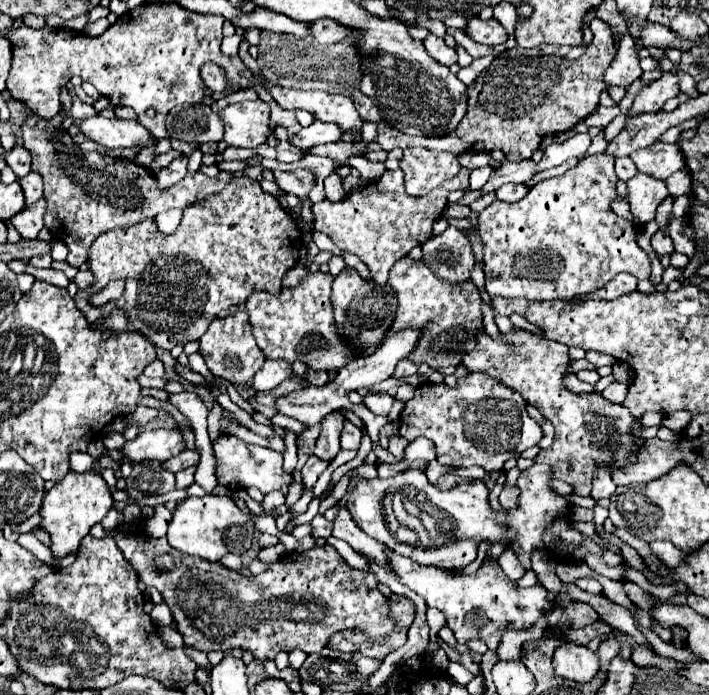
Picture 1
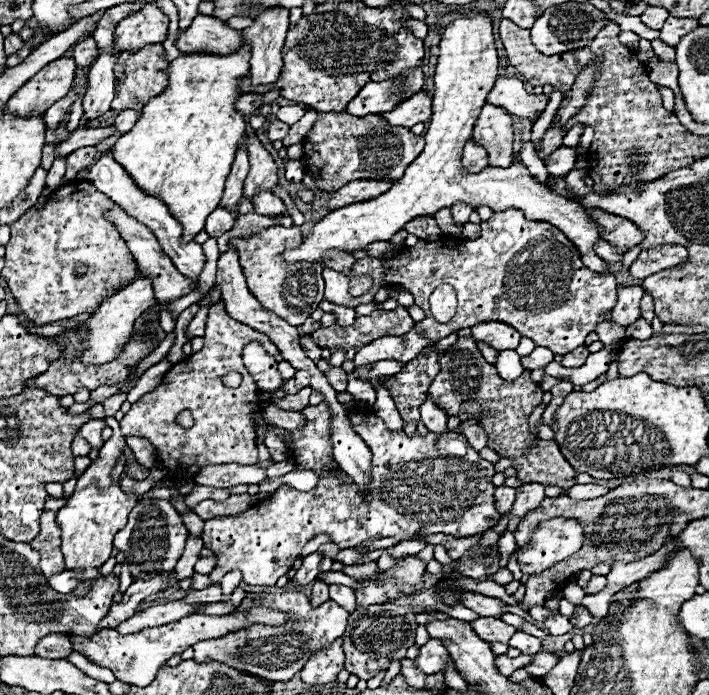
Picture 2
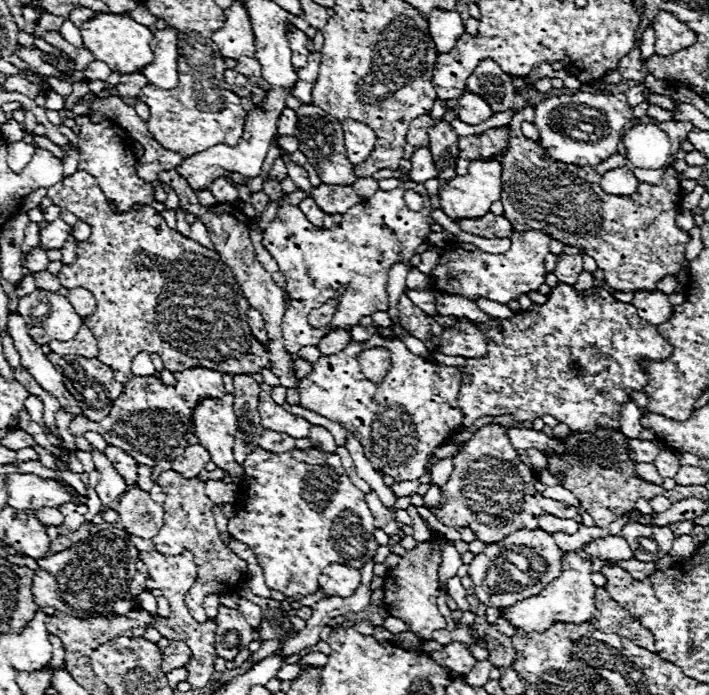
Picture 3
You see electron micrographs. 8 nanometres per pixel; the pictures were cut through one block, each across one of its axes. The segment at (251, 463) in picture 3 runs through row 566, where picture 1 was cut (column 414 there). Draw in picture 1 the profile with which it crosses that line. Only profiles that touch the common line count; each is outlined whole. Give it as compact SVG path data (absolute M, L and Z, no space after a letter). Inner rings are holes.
M408 256L400 258L394 264L388 282L398 294L398 312L396 312L396 320L392 322L388 336L392 336L394 332L406 326L424 328L424 336L420 338L418 348L410 356L410 360L416 362L418 366L426 362L434 370L446 368L446 366L458 366L464 354L468 354L476 346L474 334L482 328L478 288L472 282L448 284L436 278L422 260L414 262Z

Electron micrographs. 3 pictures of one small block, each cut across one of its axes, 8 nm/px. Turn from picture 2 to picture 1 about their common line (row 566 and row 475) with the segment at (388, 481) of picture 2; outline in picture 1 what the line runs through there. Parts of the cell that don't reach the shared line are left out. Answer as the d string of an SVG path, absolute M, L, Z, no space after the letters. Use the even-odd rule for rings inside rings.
M226 434L226 436L220 436L218 440L212 442L212 452L216 456L216 480L218 480L218 484L242 482L244 486L260 488L264 494L292 484L292 476L282 470L282 454L274 454L274 450L270 450L270 448L246 444L244 440Z

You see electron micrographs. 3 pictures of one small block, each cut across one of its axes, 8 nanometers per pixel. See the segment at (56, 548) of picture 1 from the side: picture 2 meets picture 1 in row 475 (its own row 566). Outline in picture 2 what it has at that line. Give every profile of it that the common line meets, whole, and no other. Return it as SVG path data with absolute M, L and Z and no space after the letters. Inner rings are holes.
M106 417L104 420L113 430L113 434L100 448L98 458L92 460L92 464L78 476L78 484L72 498L64 508L60 508L56 518L58 524L62 526L62 554L66 560L66 568L84 570L84 582L74 592L84 592L84 588L88 588L88 580L92 580L98 568L110 558L112 536L120 532L120 528L124 528L124 524L128 522L130 510L138 502L136 494L128 494L120 488L120 480L110 478L112 468L116 466L116 460L124 454L128 444L126 444L126 438L122 436L119 422L114 417Z

